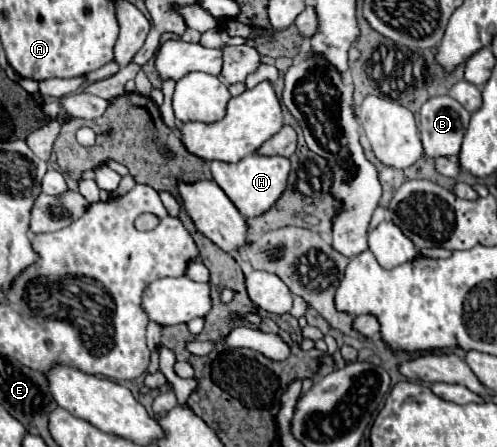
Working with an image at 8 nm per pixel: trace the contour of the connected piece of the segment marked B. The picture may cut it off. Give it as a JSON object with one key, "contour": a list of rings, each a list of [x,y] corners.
{"contour":[[[451,96],[427,100],[421,108],[421,142],[431,158],[455,156],[469,124],[469,112]]]}

